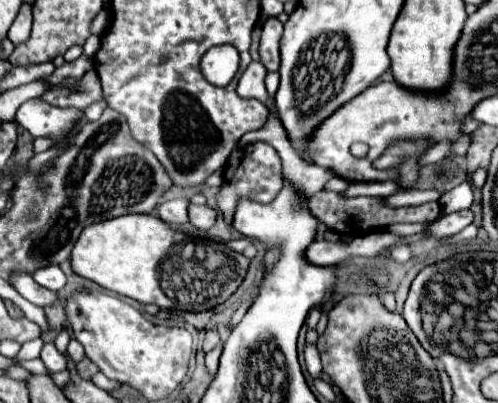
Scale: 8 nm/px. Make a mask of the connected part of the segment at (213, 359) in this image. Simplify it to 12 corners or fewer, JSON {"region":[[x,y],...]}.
{"region":[[219,342],[205,356],[211,374],[217,372],[223,344]]}

